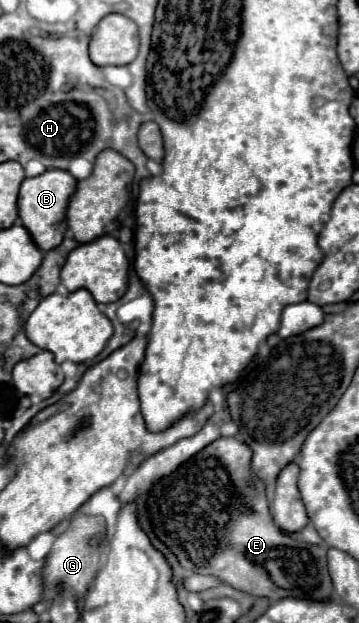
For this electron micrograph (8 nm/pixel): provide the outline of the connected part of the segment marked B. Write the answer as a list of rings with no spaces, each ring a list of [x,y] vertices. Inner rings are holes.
[[[49,169],[37,177],[29,177],[21,183],[19,191],[19,219],[23,227],[31,233],[33,241],[39,249],[49,251],[61,245],[63,231],[67,229],[65,213],[73,195],[73,189],[77,189],[77,179],[69,171],[61,169]]]

